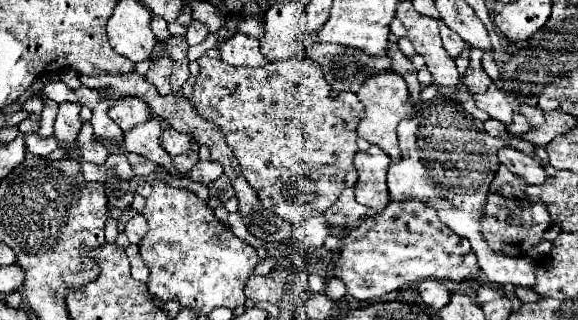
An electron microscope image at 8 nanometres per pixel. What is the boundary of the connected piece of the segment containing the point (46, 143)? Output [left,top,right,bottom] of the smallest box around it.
[24,133,58,157]

